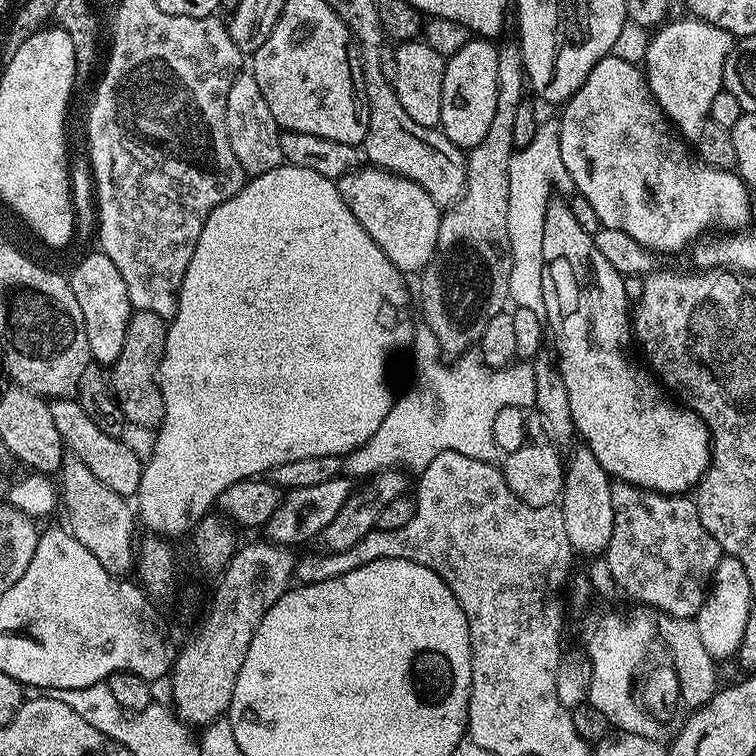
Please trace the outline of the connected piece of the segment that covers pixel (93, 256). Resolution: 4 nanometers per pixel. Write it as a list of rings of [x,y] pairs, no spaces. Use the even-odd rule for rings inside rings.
[[[99,250],[88,252],[90,259],[81,265],[71,276],[74,298],[78,298],[78,310],[82,310],[82,322],[86,322],[86,342],[90,346],[92,360],[101,366],[111,366],[118,362],[122,354],[122,346],[126,342],[126,330],[134,311],[130,302],[130,294],[126,294],[126,282],[122,282],[122,274],[118,274],[118,266],[110,262],[110,258]]]

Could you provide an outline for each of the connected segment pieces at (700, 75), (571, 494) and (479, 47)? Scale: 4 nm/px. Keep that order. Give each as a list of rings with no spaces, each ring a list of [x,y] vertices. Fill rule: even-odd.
[[[673,19],[651,33],[642,71],[652,96],[663,109],[665,116],[672,121],[685,141],[696,142],[702,134],[704,124],[709,121],[710,102],[714,102],[714,94],[718,94],[724,88],[724,67],[734,47],[734,37],[726,30],[706,23],[705,20],[687,19]]]
[[[586,447],[571,449],[572,457],[567,457],[564,473],[564,491],[559,505],[562,522],[566,522],[566,538],[570,538],[573,553],[580,552],[587,558],[600,558],[610,546],[610,534],[614,534],[614,506],[612,505],[612,485],[606,469],[598,458]]]
[[[473,38],[453,56],[447,57],[444,65],[444,81],[442,82],[442,118],[439,127],[444,136],[450,138],[459,148],[465,150],[478,146],[486,130],[490,130],[490,122],[494,118],[494,106],[498,106],[498,54],[497,45],[488,38]]]

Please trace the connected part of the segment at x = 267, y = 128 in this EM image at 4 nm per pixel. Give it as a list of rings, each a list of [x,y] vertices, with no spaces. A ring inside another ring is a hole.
[[[241,71],[234,86],[230,86],[230,98],[226,98],[226,130],[230,150],[234,150],[234,158],[238,158],[249,177],[261,176],[285,163],[280,145],[282,129],[274,114],[270,114],[270,106],[266,106],[266,98],[262,98],[262,89],[258,87],[251,71]]]

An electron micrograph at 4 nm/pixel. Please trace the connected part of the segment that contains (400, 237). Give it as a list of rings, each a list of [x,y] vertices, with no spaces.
[[[361,166],[353,172],[347,172],[340,177],[338,187],[346,206],[350,206],[354,218],[358,218],[366,234],[370,234],[370,238],[378,242],[382,254],[390,258],[393,266],[402,274],[423,272],[424,267],[432,261],[432,256],[436,252],[438,226],[442,215],[441,205],[436,204],[434,198],[430,198],[430,194],[426,194],[426,190],[422,190],[422,186],[418,186],[414,181],[398,175],[397,172],[388,172],[385,168],[375,166]]]

